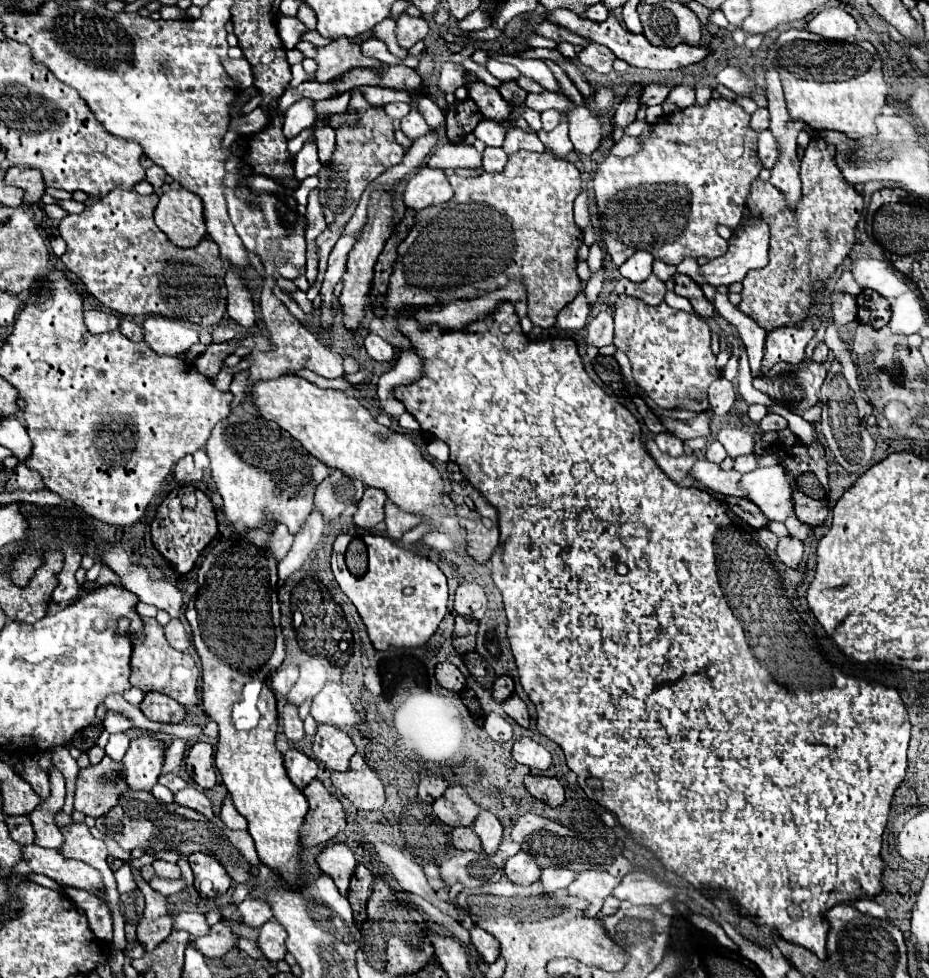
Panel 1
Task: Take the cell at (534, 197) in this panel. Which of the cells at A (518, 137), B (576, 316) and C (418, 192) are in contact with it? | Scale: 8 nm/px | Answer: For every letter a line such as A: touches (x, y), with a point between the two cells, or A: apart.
A: touches (527, 150)
B: touches (565, 306)
C: touches (443, 202)

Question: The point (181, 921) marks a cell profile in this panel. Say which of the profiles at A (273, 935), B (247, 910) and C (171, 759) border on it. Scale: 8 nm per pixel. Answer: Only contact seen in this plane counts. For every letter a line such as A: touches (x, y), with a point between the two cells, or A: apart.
A: apart
B: apart
C: apart

